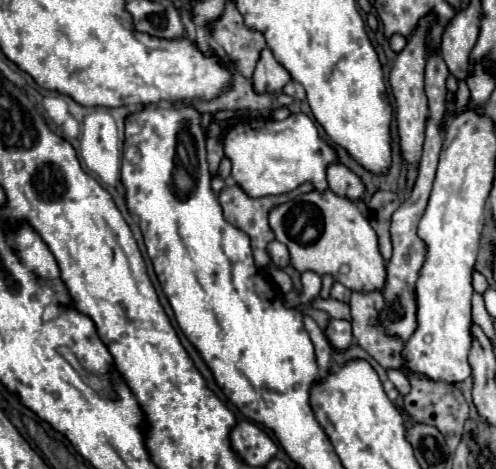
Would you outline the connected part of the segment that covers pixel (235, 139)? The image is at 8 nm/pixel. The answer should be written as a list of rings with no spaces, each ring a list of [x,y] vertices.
[[[290,114],[286,120],[248,118],[236,122],[224,134],[224,156],[232,162],[234,182],[252,198],[268,194],[286,194],[304,182],[326,190],[324,168],[336,162],[336,152],[318,136],[316,122],[306,114]]]

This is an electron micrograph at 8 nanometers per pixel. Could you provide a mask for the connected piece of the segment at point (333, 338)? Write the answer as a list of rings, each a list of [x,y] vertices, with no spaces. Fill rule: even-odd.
[[[330,320],[330,326],[326,330],[326,338],[334,344],[334,348],[346,350],[354,340],[352,324],[346,320]]]

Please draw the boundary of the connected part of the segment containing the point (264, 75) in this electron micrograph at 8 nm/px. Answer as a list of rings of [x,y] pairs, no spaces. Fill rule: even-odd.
[[[264,48],[262,56],[260,56],[260,62],[258,62],[258,66],[254,70],[254,76],[252,76],[254,92],[274,94],[274,92],[280,92],[288,82],[290,82],[290,76],[284,70],[284,66],[278,64],[278,60],[270,52],[270,48]]]

